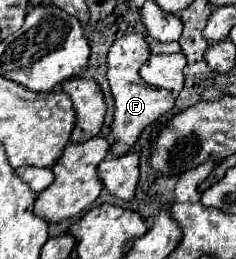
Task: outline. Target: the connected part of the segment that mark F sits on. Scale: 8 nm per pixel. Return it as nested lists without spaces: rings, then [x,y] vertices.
[[[125,35],[121,39],[117,39],[107,55],[107,79],[111,85],[111,93],[115,99],[115,111],[113,111],[113,123],[109,129],[109,135],[113,137],[113,145],[111,145],[111,153],[121,157],[123,153],[127,153],[133,143],[137,141],[137,137],[141,135],[141,131],[145,127],[149,127],[151,123],[155,123],[161,115],[165,115],[167,111],[171,111],[175,99],[171,95],[171,91],[167,89],[159,89],[159,87],[149,87],[141,77],[139,77],[139,67],[149,59],[149,45],[145,41],[143,35]]]

